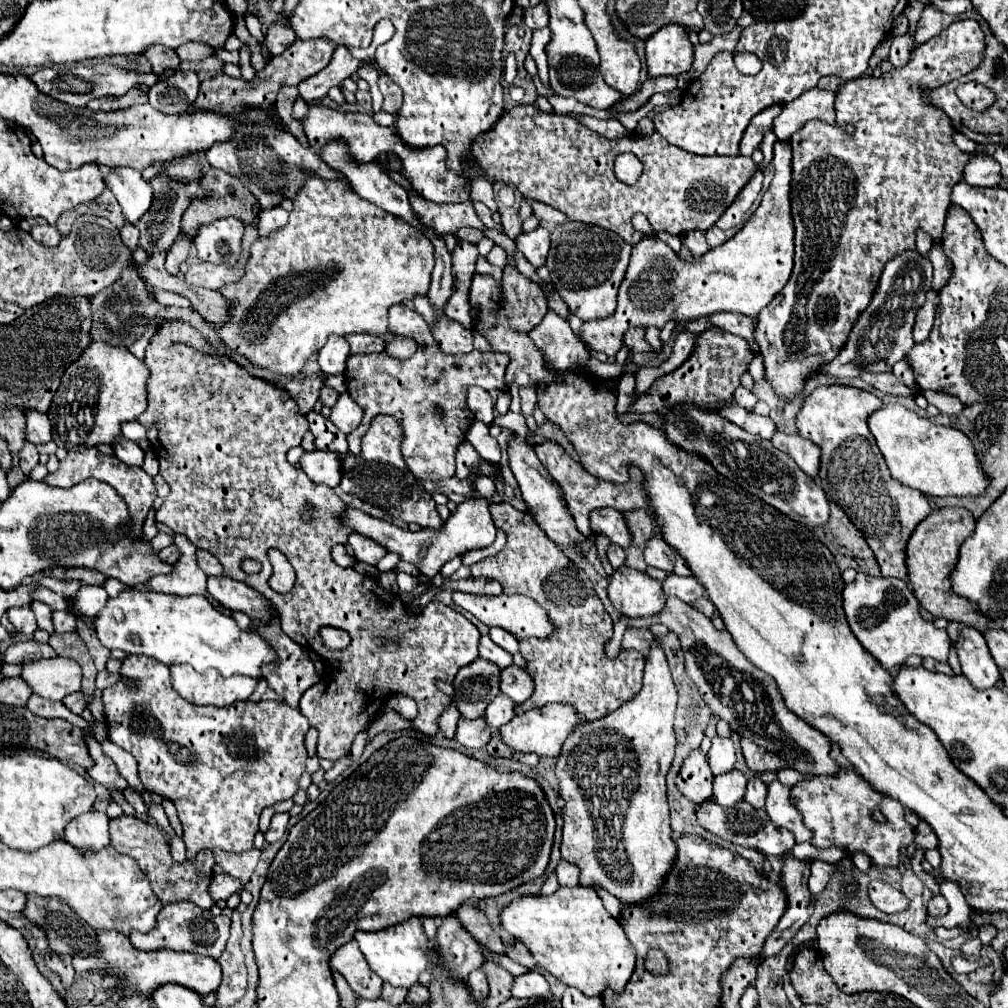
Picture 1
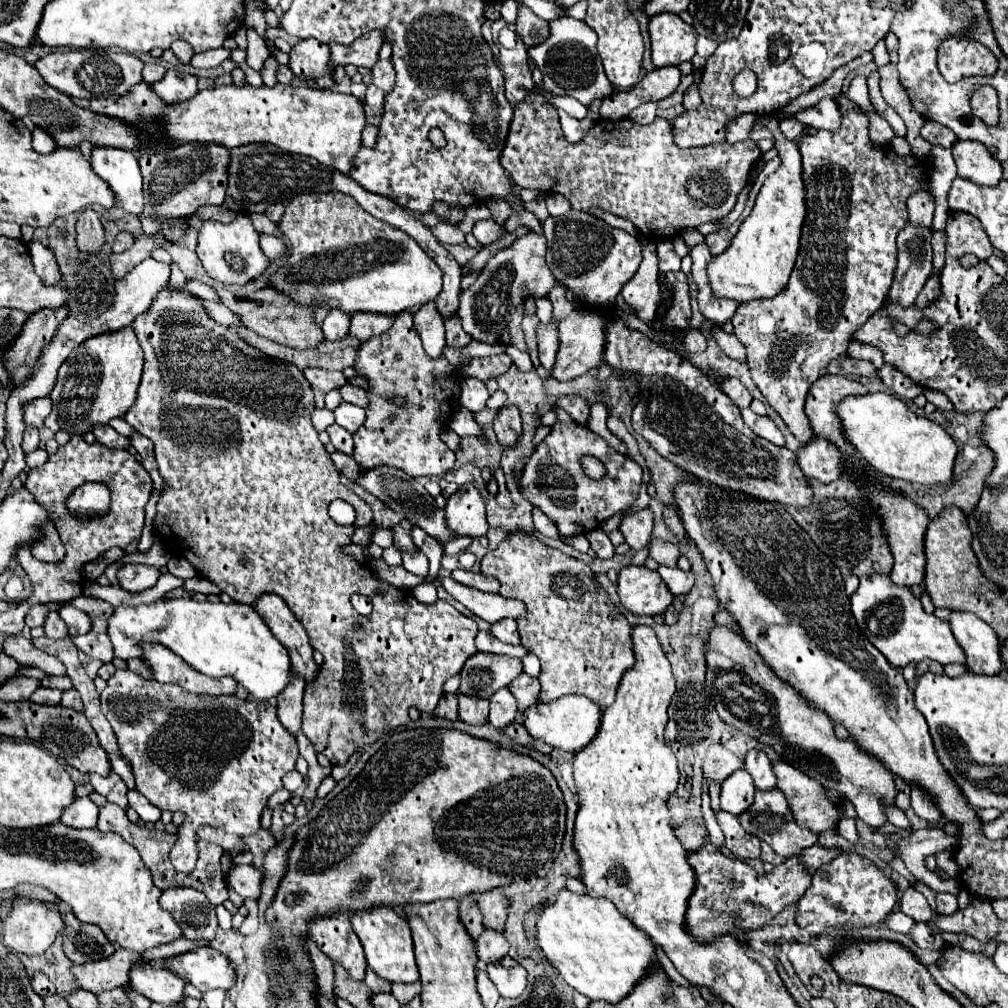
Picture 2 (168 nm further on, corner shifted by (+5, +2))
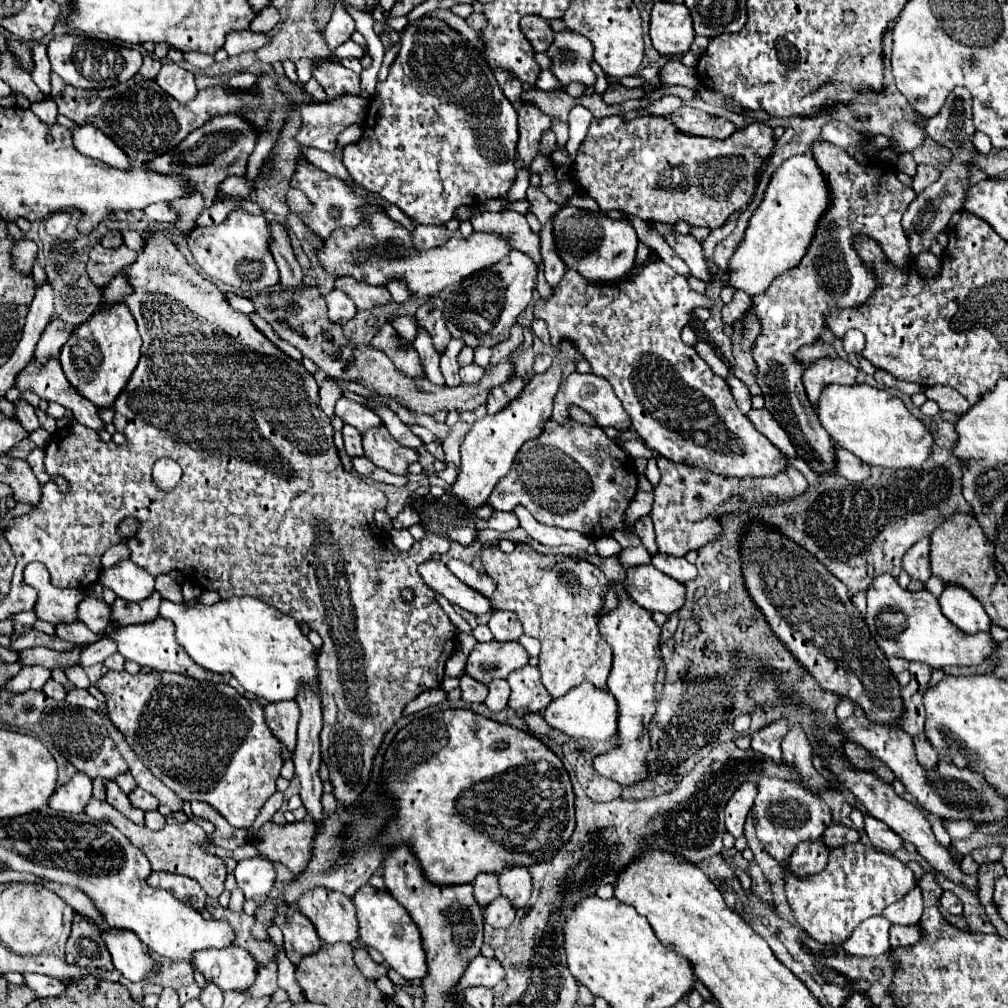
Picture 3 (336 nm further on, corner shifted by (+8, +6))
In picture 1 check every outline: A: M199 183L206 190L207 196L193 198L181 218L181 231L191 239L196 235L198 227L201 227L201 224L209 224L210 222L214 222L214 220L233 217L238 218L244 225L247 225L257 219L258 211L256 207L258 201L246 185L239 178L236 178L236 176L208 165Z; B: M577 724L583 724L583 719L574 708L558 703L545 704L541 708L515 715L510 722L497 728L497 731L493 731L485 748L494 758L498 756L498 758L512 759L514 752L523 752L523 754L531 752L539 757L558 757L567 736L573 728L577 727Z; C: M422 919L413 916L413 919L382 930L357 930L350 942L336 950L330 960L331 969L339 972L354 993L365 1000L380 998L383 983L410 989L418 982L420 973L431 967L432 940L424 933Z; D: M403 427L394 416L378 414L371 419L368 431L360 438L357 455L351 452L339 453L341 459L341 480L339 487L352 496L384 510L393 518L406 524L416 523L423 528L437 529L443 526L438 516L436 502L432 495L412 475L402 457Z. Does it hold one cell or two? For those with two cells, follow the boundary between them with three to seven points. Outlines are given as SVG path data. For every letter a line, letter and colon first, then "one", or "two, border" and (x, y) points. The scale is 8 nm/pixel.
A: one
B: two, border (497, 731), (499, 738), (514, 751)
C: two, border (353, 938), (369, 967), (383, 982)
D: one

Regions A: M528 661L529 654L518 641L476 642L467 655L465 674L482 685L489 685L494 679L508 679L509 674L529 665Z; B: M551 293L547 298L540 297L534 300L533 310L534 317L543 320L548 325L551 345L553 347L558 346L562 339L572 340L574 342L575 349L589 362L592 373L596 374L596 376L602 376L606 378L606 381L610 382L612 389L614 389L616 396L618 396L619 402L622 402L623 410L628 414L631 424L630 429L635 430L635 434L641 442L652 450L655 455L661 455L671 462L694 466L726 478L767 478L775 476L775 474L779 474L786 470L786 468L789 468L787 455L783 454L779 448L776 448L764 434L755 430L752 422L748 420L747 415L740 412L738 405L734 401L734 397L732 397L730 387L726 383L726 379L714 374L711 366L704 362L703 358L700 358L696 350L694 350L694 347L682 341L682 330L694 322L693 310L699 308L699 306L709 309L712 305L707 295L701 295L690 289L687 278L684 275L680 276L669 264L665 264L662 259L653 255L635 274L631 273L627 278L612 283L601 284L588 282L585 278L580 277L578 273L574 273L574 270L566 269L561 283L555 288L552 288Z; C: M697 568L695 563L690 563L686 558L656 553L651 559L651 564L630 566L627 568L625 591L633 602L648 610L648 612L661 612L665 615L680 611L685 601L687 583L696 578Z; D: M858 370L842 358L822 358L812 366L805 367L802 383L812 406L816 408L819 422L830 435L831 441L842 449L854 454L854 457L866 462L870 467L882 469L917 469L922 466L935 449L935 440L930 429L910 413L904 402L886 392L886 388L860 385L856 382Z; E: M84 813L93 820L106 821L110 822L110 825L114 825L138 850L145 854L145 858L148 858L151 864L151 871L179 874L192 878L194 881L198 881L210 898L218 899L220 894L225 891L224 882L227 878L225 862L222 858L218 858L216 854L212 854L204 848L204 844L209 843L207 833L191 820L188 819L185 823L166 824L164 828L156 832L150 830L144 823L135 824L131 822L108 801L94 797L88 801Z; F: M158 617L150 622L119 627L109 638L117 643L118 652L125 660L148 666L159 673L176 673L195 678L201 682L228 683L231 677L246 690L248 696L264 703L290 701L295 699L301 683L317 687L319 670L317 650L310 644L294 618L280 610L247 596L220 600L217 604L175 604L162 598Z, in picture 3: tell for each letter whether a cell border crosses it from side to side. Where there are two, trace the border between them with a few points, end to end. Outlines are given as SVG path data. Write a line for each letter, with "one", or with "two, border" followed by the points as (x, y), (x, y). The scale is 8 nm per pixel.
A: one
B: one
C: two, border (650, 564), (668, 576), (685, 586)
D: two, border (856, 384), (828, 385), (821, 392), (816, 407)
E: one
F: two, border (159, 616), (172, 623), (177, 643), (203, 669), (231, 676)

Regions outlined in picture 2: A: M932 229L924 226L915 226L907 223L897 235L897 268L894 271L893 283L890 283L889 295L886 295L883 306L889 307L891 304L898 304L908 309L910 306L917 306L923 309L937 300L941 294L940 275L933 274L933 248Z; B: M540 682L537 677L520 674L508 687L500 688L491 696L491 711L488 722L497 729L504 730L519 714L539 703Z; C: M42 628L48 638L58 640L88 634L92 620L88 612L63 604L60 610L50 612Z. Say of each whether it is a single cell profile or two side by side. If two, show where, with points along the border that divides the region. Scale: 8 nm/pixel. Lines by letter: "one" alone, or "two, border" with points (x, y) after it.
A: two, border (931, 272), (917, 294), (913, 302), (914, 304)
B: two, border (508, 687), (515, 699), (519, 713)
C: two, border (58, 611), (57, 613), (65, 623), (70, 636)

